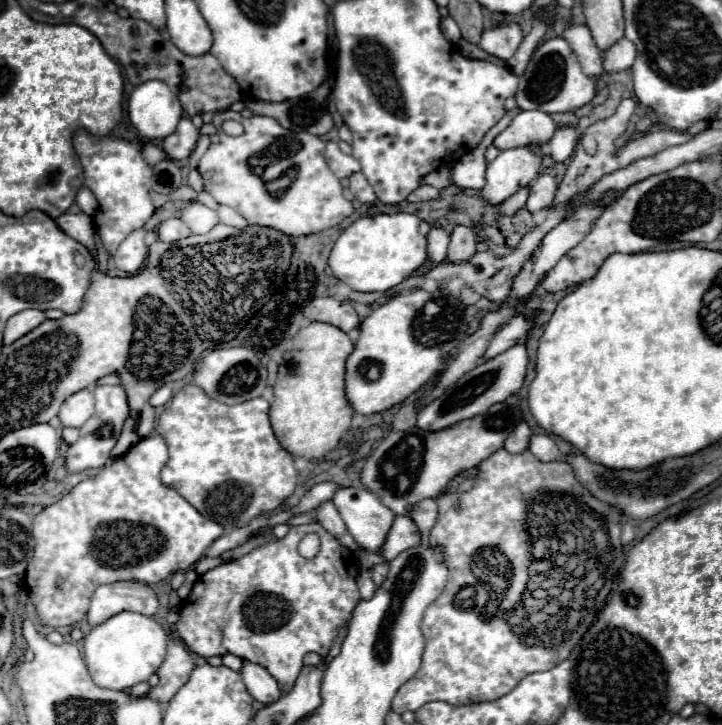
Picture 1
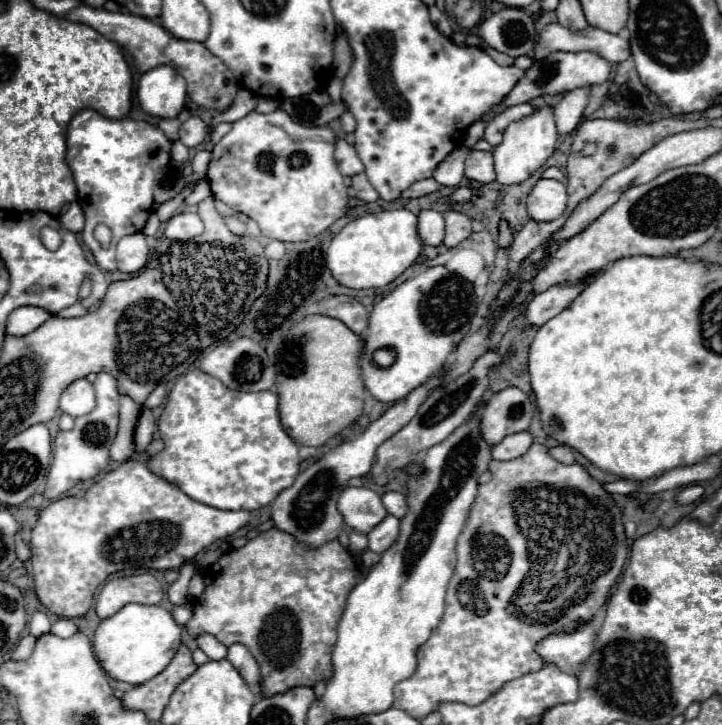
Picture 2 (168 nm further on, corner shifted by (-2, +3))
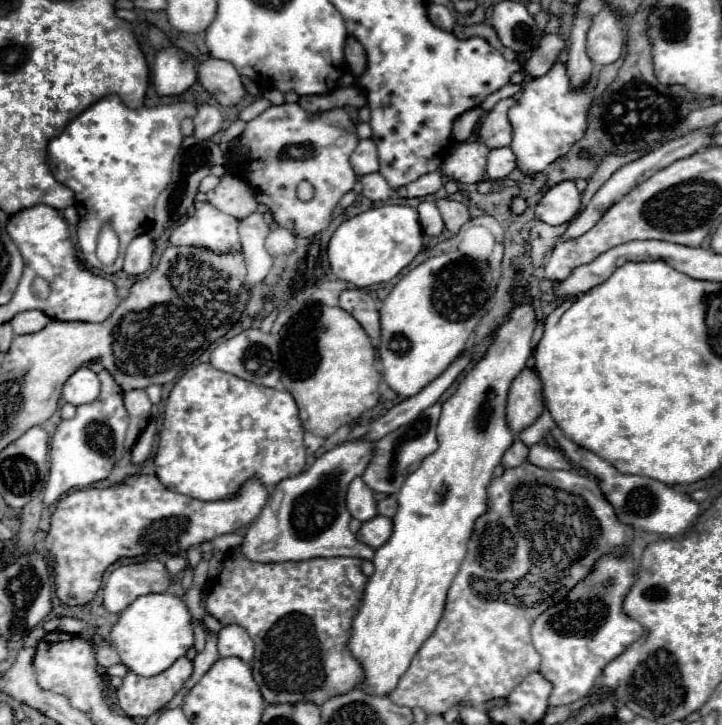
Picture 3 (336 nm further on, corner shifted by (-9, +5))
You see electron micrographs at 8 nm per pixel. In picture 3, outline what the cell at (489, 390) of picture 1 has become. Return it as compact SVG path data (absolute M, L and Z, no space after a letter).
M441 401L427 407L417 419L413 419L411 423L407 423L405 427L399 427L397 431L385 435L383 439L379 439L373 445L373 457L367 465L367 469L363 471L363 479L365 483L375 491L375 493L383 493L383 495L397 495L397 491L401 489L401 485L405 483L405 479L421 465L421 461L431 455L437 449L437 437L435 437L435 427L437 427L437 419L441 415Z

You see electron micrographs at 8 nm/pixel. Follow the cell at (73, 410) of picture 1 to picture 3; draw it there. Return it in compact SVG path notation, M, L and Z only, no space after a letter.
M79 367L63 385L63 399L71 405L85 405L99 395L99 377L89 367Z

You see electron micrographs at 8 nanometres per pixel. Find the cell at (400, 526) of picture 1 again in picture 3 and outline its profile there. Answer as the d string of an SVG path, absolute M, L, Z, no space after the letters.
M373 517L369 521L365 521L361 525L361 529L357 531L357 539L361 543L365 543L367 547L381 547L381 543L385 543L385 539L389 539L389 531L393 531L393 523L391 519L385 517Z

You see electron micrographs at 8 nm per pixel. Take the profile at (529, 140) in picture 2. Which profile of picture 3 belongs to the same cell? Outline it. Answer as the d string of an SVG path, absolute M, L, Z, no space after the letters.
M557 61L553 67L541 75L525 81L517 103L509 109L509 121L513 125L511 149L517 155L517 167L525 173L539 173L555 159L563 157L575 141L585 135L587 113L593 105L595 77L581 85L579 89L571 87L567 67Z

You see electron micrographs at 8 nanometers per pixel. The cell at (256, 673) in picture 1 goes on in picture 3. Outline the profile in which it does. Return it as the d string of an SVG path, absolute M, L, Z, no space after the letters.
M223 625L217 637L217 647L221 657L237 655L247 663L253 661L253 641L241 625Z

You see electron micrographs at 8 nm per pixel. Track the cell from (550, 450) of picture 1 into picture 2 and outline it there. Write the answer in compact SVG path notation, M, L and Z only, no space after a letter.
M556 445L556 447L548 449L548 453L550 453L550 457L554 457L560 463L574 463L576 461L572 455L572 449L566 445Z

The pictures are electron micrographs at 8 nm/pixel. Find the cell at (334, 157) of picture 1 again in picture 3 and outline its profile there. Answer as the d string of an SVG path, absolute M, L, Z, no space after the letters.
M373 139L359 141L359 145L351 155L351 167L359 177L379 171L379 157L377 157L377 147Z

